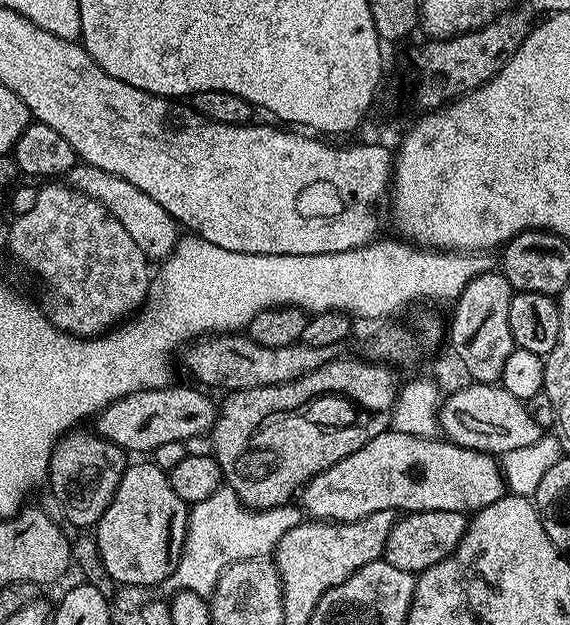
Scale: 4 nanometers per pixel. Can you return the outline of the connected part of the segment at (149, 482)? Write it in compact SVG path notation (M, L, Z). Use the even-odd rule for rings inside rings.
M149 459L138 461L141 461L138 465L130 464L126 468L110 505L95 526L95 538L103 566L111 579L121 587L146 587L145 585L157 585L160 581L161 584L168 582L181 558L189 522L190 506L179 499L179 495L175 495L175 487L171 487L168 472L152 465Z

